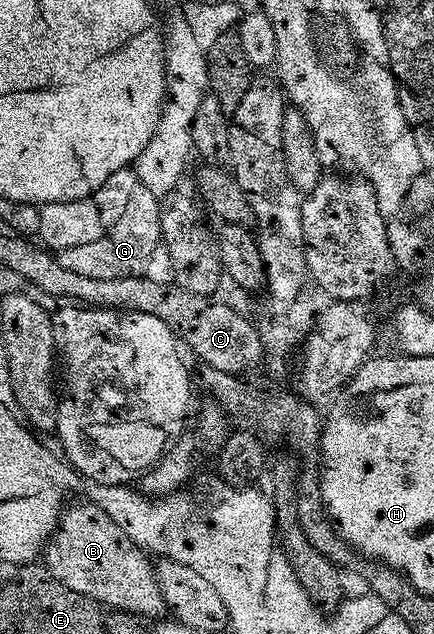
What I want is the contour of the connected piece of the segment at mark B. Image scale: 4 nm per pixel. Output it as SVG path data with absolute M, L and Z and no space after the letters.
M97 503L72 504L58 517L58 526L46 542L45 571L50 579L60 581L64 586L68 586L68 590L76 590L76 594L84 594L87 600L95 600L99 606L105 606L107 609L137 614L142 618L161 617L167 611L166 599L163 598L158 585L156 568L151 557L139 548L130 539L130 534L125 532Z

